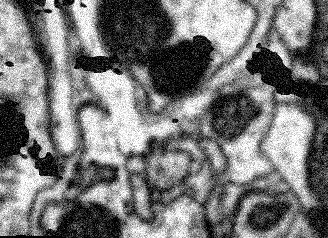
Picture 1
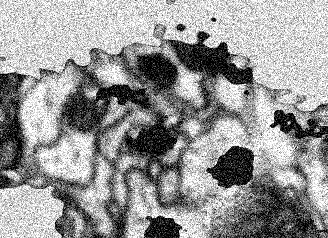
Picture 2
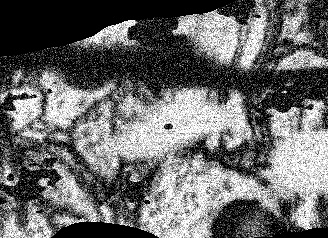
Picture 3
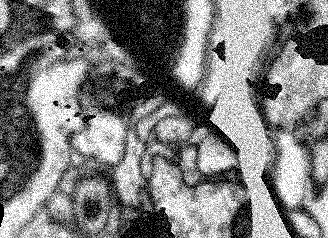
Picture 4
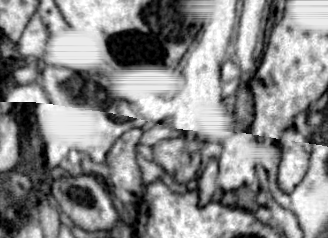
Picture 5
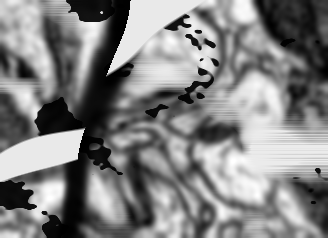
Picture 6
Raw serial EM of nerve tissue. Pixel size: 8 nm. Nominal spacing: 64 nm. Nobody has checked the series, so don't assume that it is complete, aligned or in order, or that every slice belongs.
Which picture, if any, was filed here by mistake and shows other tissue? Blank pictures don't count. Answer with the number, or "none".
none

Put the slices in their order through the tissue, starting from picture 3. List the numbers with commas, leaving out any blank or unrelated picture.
3, 5, 1, 4, 2, 6

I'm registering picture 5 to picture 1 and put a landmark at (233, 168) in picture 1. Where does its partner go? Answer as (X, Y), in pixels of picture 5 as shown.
(108, 152)

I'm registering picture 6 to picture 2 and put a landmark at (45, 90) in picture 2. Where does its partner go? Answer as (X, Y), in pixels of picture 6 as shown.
(267, 101)

